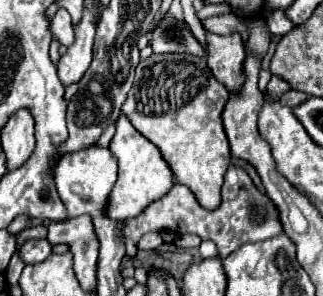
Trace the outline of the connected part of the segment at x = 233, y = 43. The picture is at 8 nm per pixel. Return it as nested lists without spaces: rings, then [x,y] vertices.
[[[207,32],[207,64],[213,76],[229,92],[239,92],[245,82],[243,62],[245,62],[245,50],[239,34],[219,36]]]

